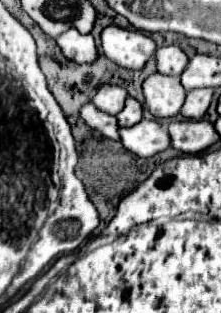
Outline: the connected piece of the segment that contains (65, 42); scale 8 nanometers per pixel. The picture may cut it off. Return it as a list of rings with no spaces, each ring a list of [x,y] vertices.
[[[74,26],[56,36],[56,44],[60,46],[62,54],[76,64],[86,64],[96,60],[94,38],[90,34],[80,34]]]

